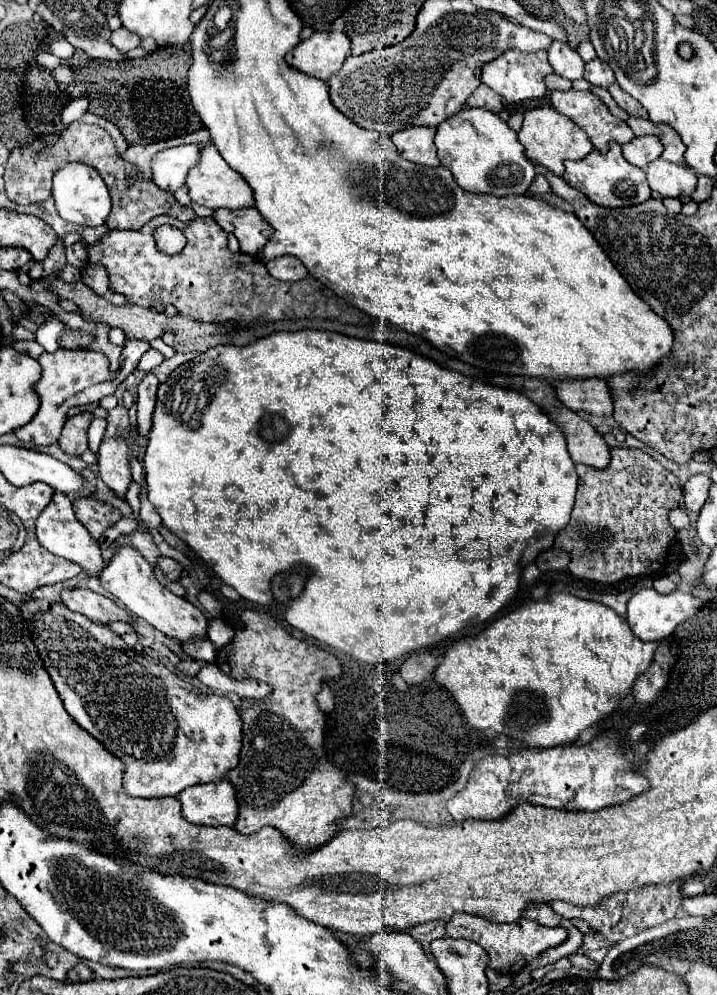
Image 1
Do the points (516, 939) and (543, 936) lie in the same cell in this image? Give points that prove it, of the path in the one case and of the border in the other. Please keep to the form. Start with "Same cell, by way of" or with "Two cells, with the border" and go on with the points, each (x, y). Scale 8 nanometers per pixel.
Same cell, by way of (527, 941)

